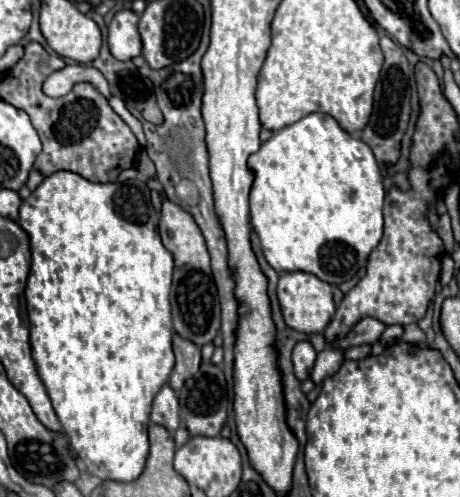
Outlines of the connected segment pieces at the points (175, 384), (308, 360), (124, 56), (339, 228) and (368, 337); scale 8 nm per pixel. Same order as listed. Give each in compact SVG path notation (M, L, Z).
M173 334L173 352L177 360L175 360L175 368L169 378L169 386L173 390L179 390L183 382L199 370L201 350L191 340L183 340L179 334Z
M303 340L293 348L293 368L299 380L307 380L311 376L315 358L317 358L317 352L309 340Z
M121 10L109 24L109 50L117 60L133 60L141 56L141 36L137 32L139 16L131 10Z
M315 112L315 114L309 114L309 116L301 118L299 122L291 124L291 126L285 126L279 132L273 132L273 136L267 142L263 142L261 148L255 154L249 156L247 164L255 174L253 184L251 184L251 192L249 192L249 222L251 222L251 228L253 228L255 236L257 236L257 240L259 240L259 248L261 248L265 260L271 264L271 268L275 268L277 272L295 272L295 270L309 272L309 274L317 276L319 280L329 282L333 286L339 286L341 282L351 280L359 270L365 268L371 250L379 244L379 240L383 236L385 188L379 164L377 164L371 148L363 140L351 138L329 114Z
M363 318L345 338L339 338L333 342L335 348L341 348L341 350L347 350L349 346L359 346L359 344L375 344L383 330L387 326L375 318Z

